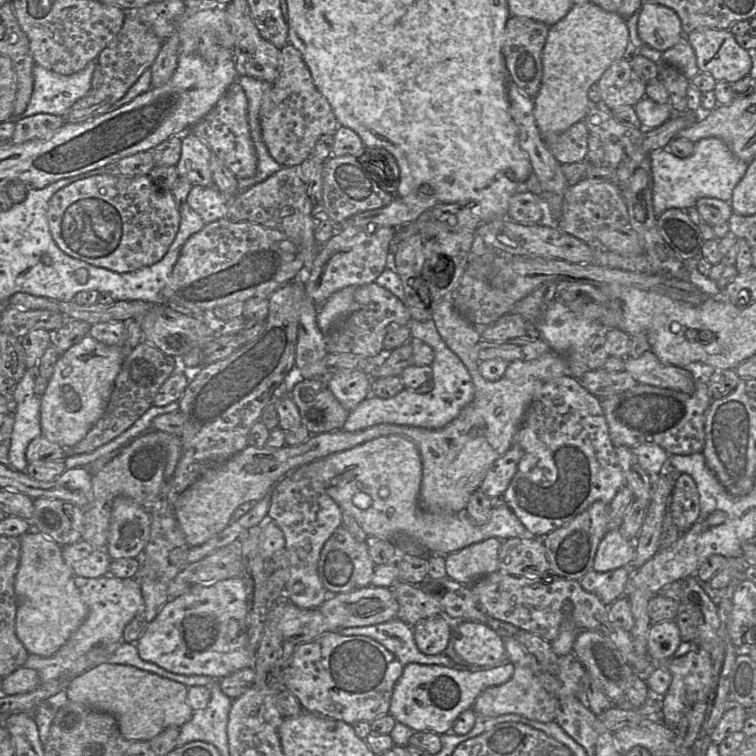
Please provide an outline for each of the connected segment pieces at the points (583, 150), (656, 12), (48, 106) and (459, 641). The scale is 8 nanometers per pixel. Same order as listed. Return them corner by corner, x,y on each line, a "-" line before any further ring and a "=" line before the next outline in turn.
581,120
561,133
542,135
542,139
560,164
571,164
586,160
588,136
589,132
=
643,2
639,10
638,35
641,42
659,52
677,43
682,35
680,20
670,8
=
97,61
71,75
62,75
37,66
34,69
34,88
26,110
15,115
14,119
21,120
39,113
63,117
68,110
92,87
93,72
=
478,622
455,623
453,628
454,650
467,663
490,669
499,666
507,659
500,635
489,626

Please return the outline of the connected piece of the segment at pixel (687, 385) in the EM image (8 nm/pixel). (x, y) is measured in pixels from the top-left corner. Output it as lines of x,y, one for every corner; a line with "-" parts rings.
651,351
637,358
625,357
625,368
641,384
692,394
696,384
693,375
683,367
662,363

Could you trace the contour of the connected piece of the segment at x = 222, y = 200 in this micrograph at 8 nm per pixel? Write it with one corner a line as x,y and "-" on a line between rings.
195,185
187,197
187,203
202,218
205,225
227,219
230,202
231,199
227,199
215,185

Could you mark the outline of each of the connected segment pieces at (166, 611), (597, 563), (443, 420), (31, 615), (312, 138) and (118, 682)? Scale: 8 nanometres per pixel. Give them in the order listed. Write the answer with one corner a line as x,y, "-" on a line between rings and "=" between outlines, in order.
240,577
216,581
210,585
196,585
183,595
169,599
147,626
136,642
136,647
143,661
185,676
209,676
220,680
245,668
254,669
256,651
251,647
247,633
247,592
244,579
=
619,528
612,529
600,541
592,568
597,572
606,572
629,567
634,557
634,541
627,539
=
433,319
427,321
411,320
408,324
410,335
429,345
434,352
432,368
433,388
421,394
404,387
392,398
382,399
369,395
356,408
350,411
342,430
357,432
379,424
393,424
425,429
440,429
454,420
461,410
474,398
475,388
468,369
460,358
447,346
436,329
=
29,531
21,536
15,595
15,632
29,654
45,658
52,656
87,616
88,610
75,584
75,576
63,559
62,546
36,531
=
292,45
280,51
280,76
263,94
259,121
270,156
282,166
299,166
312,157
321,136
336,133
338,120
327,99
316,88
301,53
=
103,663
75,679
66,688
68,701
95,711
112,714
121,735
130,741
146,741
168,727
181,727
193,710
187,703
188,687
133,666

